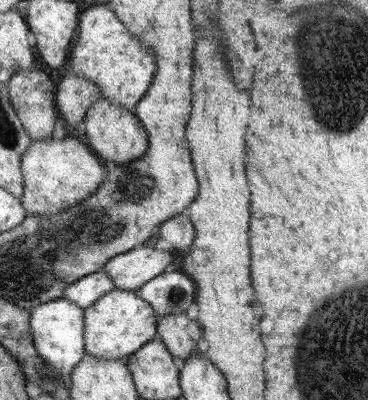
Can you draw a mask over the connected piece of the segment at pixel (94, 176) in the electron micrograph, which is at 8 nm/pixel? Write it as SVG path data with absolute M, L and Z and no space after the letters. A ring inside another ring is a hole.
M52 137L31 140L22 154L21 170L24 193L19 197L26 208L26 215L48 216L56 214L92 196L104 181L104 162L82 137L66 137L56 141Z

